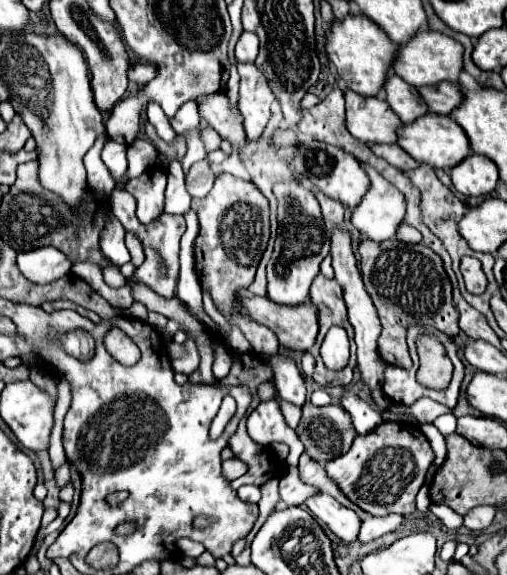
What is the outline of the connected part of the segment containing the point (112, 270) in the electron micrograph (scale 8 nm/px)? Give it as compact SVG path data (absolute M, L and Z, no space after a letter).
M110 263L110 265L104 267L104 281L110 287L122 287L126 283L126 277L120 273L120 267L116 267L114 263Z

